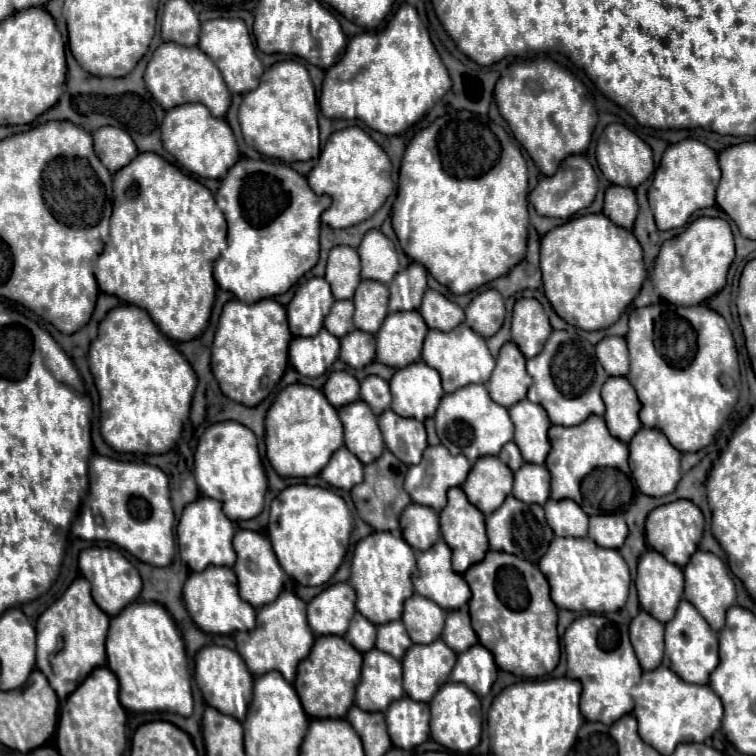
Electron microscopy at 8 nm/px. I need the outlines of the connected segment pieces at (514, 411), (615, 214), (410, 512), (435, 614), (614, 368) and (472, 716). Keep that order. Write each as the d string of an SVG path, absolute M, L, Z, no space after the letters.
M521 399L519 403L509 407L511 421L515 425L515 445L521 449L525 461L533 461L537 465L545 463L549 453L547 429L551 425L545 409L529 399Z
M611 185L605 191L605 207L603 213L615 223L625 229L631 229L637 219L637 199L631 187Z
M419 503L407 505L401 513L401 531L405 541L419 551L429 549L429 545L437 543L441 537L437 513L431 507Z
M415 593L405 601L401 621L409 629L409 637L413 637L413 643L427 645L441 635L445 613L435 601L429 601L427 597Z
M603 337L597 343L597 359L613 377L625 377L629 373L629 353L623 337Z
M447 681L435 693L429 707L431 707L431 737L439 745L455 753L469 753L473 747L477 747L481 739L481 703L479 697L467 685Z

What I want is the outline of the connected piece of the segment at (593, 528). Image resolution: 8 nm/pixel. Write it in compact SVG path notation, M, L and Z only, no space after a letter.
M621 513L589 517L589 537L607 549L619 549L627 537L627 525Z

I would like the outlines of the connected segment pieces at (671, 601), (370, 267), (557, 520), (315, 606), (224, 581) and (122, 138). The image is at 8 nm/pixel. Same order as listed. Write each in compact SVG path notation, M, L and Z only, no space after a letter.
M649 549L641 555L637 565L635 587L641 609L667 623L673 619L683 597L683 569L665 561L661 553Z
M371 229L365 233L357 253L361 259L363 279L389 283L399 271L395 245L379 229Z
M555 501L545 503L545 517L555 535L587 537L587 515L575 501Z
M347 581L333 583L313 597L307 607L307 621L315 635L345 635L353 613L355 589Z
M209 565L199 573L191 573L183 587L183 601L195 625L205 633L229 635L241 629L253 629L255 625L255 609L239 597L237 577L229 567L215 567Z
M111 125L99 127L97 131L93 131L93 141L99 161L111 173L121 169L121 165L127 165L137 155L137 147L131 135L119 127L111 127Z

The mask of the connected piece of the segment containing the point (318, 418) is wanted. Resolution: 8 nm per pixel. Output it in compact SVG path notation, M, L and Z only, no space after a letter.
M293 383L275 397L265 417L267 459L281 477L311 477L317 475L329 457L343 445L343 425L337 409L329 405L323 391Z

